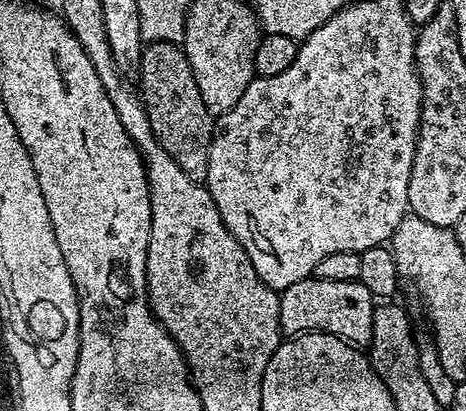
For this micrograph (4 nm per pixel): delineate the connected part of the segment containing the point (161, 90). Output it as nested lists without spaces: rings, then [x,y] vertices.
[[[148,42],[139,56],[138,75],[137,91],[149,113],[149,125],[153,125],[153,133],[161,149],[173,157],[189,181],[206,184],[215,123],[205,101],[201,101],[201,89],[197,89],[193,69],[182,46],[177,43]]]

